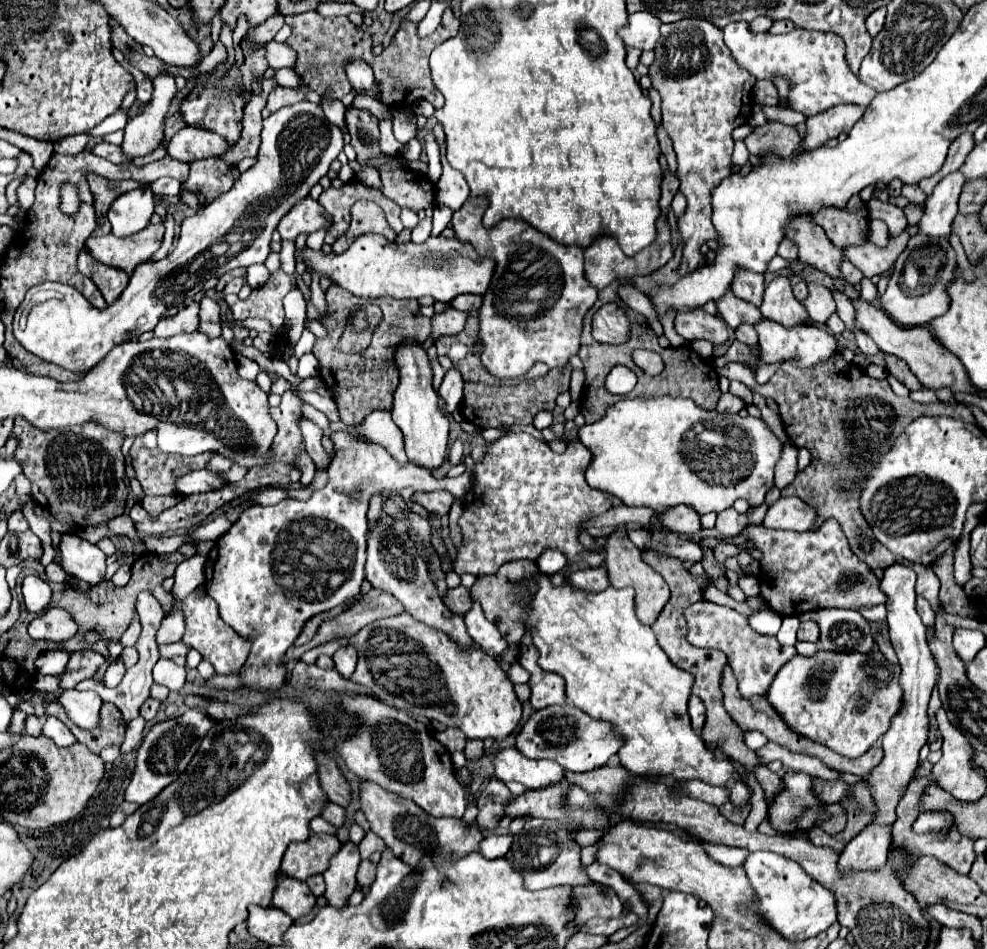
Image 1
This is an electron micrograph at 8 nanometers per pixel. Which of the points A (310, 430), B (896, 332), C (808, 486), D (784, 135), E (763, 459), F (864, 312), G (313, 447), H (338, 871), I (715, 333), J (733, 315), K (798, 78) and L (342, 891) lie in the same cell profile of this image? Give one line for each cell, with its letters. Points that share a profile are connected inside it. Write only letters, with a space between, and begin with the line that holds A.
A G
B F
C
D
E
H L
I
J
K

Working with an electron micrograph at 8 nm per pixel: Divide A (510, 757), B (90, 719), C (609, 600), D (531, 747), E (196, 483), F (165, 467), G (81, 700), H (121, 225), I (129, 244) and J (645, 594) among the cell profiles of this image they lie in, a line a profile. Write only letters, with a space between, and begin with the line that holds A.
A
B G
C
D
E
F
H
I
J

